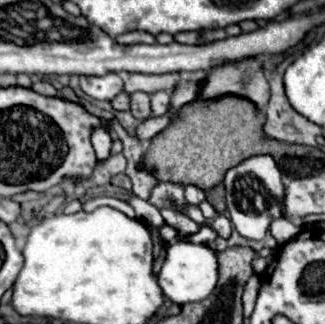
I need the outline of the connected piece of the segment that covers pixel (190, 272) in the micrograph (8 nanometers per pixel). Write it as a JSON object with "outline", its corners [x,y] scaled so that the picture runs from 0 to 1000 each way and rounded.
{"outline":[[[520,747],[502,821],[483,846],[489,889],[502,889],[502,914],[551,944],[631,926],[655,901],[668,858],[674,846],[668,846],[662,772],[643,765],[637,753],[588,753],[588,747]]]}

